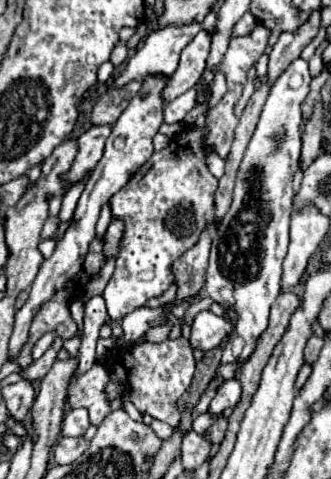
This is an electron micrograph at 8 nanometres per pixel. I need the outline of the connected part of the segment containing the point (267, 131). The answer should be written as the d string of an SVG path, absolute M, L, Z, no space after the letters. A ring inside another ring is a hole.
M297 58L271 84L257 130L247 146L241 168L237 172L233 204L213 236L203 292L223 308L235 310L235 334L243 338L243 350L237 358L231 358L227 344L223 346L223 364L247 360L255 352L257 340L267 328L269 308L281 294L281 264L289 244L293 196L291 182L297 170L301 150L299 106L309 94L309 82L311 74L307 62L303 58ZM229 298L233 298L233 306L229 306Z

